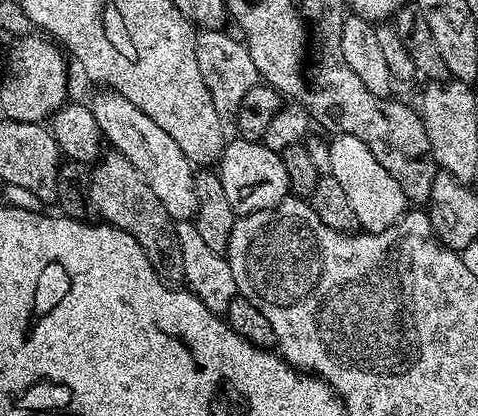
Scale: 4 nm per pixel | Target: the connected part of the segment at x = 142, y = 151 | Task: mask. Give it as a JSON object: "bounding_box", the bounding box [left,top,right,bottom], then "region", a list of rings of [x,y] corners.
{"bounding_box":[92,88,198,220],"region":[[[106,88],[92,101],[92,109],[96,116],[96,124],[102,129],[103,139],[110,142],[117,153],[123,154],[127,160],[144,176],[148,188],[156,192],[156,200],[164,204],[168,216],[175,220],[193,219],[198,210],[196,200],[196,188],[194,187],[195,167],[180,152],[180,144],[156,124],[156,120],[148,120],[144,112],[136,108],[124,96],[120,96],[116,91]]]}

